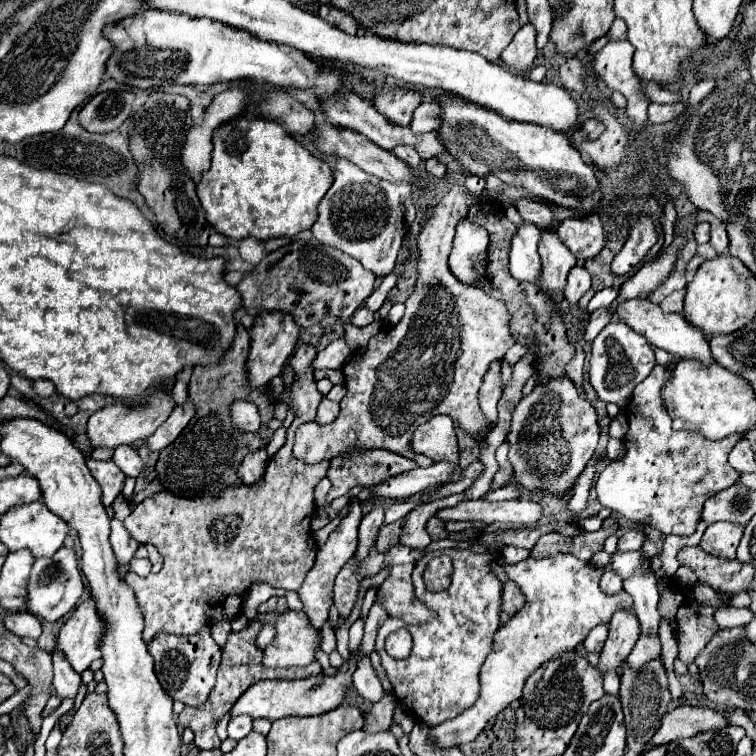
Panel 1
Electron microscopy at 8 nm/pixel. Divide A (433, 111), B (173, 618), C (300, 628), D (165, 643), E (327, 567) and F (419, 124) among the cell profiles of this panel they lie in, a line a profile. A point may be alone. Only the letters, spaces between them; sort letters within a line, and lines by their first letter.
A F
B
C
D
E

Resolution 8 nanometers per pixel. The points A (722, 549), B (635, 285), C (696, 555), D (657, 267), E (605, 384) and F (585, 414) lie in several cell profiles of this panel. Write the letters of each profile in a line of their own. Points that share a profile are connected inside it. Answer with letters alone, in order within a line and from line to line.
A
B D
C
E
F

